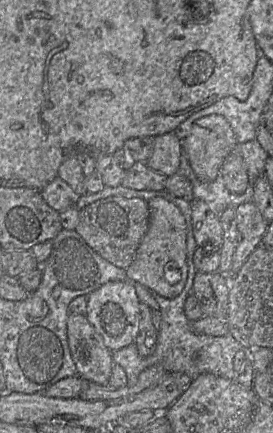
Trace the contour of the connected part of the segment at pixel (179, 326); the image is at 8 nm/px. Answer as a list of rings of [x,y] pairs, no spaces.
[[[189,265],[185,286],[176,298],[168,299],[153,293],[162,315],[161,328],[158,332],[156,349],[153,354],[147,357],[140,356],[135,343],[113,352],[113,362],[123,367],[126,372],[128,380],[126,386],[135,384],[138,375],[153,365],[162,365],[166,372],[182,372],[193,380],[202,373],[211,373],[236,380],[237,373],[234,370],[234,357],[244,347],[230,333],[224,336],[195,333],[191,328],[191,322],[185,315],[184,304],[192,290],[196,272],[195,266]]]

